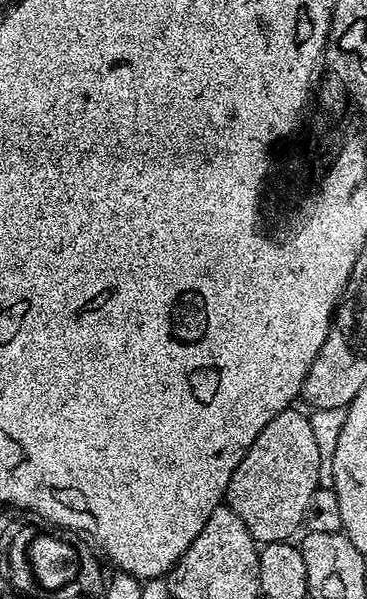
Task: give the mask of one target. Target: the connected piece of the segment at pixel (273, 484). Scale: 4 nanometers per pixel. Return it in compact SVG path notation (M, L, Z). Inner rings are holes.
M294 407L285 409L281 414L277 414L277 418L273 418L273 422L269 422L269 426L265 426L265 430L261 430L261 434L257 434L253 446L249 446L249 450L245 454L245 458L241 458L237 470L233 470L233 478L229 478L225 497L226 507L231 508L233 514L237 514L237 518L241 518L241 522L245 522L249 534L260 545L282 540L290 541L291 535L298 528L304 527L303 519L305 509L309 506L309 497L312 496L313 490L317 490L321 486L318 480L318 472L321 470L321 455L317 450L316 439L313 438L308 413L295 411Z

